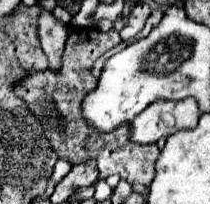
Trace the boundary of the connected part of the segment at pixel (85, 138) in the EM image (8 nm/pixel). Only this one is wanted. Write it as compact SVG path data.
M81 28L75 30L65 46L63 54L63 68L61 72L37 72L33 76L27 76L19 86L17 94L27 102L29 110L41 120L45 128L45 136L53 144L53 150L57 150L59 158L69 160L71 164L81 164L89 158L95 158L99 164L101 178L107 178L109 174L121 176L121 180L127 180L129 184L145 184L149 186L155 172L155 160L159 156L157 144L137 144L129 138L129 124L121 124L113 132L97 132L93 130L87 120L81 114L83 98L95 90L97 80L91 76L91 68L99 56L109 52L121 44L121 36L117 30L101 32L97 28Z

